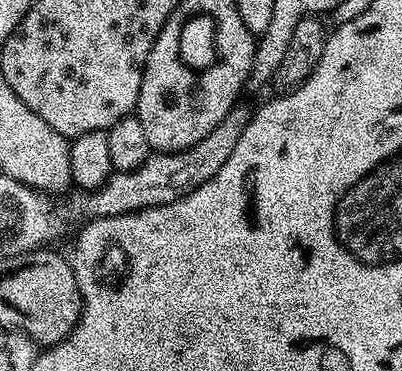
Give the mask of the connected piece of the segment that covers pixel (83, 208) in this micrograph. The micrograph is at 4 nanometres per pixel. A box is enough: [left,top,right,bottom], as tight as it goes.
[70,106,252,221]

